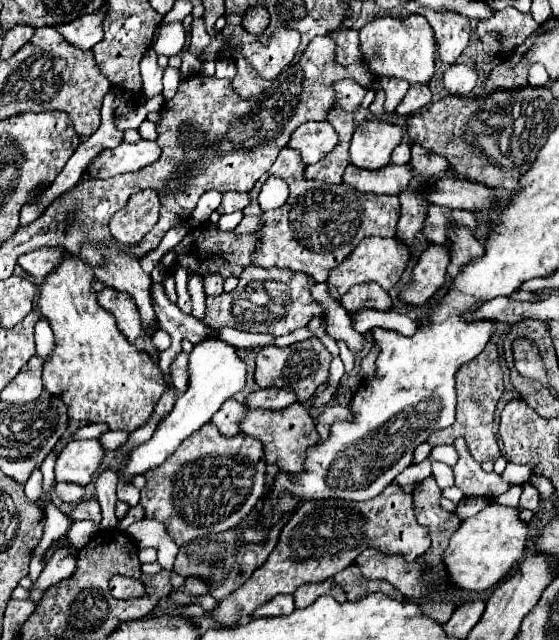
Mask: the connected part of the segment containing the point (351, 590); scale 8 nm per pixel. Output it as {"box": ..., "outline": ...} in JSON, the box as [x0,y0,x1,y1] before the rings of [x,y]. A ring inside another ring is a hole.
{"box":[333,566,403,602],"outline":[[[349,566],[345,568],[343,572],[335,574],[333,580],[343,588],[343,592],[347,594],[347,600],[353,602],[353,600],[361,600],[373,592],[381,592],[389,598],[395,598],[395,600],[403,600],[403,596],[389,584],[389,582],[381,582],[381,580],[375,580],[375,582],[369,582],[361,576],[359,568],[357,566]]]}

